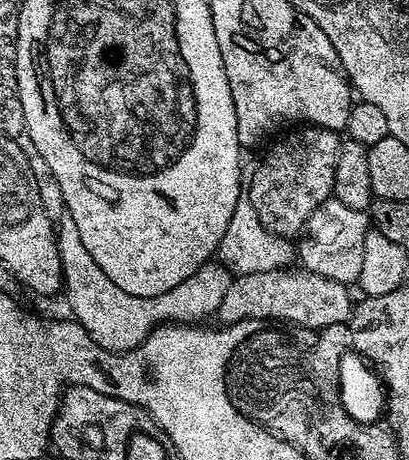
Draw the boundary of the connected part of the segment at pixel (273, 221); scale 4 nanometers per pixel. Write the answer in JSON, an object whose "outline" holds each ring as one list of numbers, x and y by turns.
{"outline":[[304,125,300,134,283,138,263,158,263,163,249,174,245,194,251,198,261,224,274,234,294,239,322,202,333,194,333,176,341,138,334,130]]}

